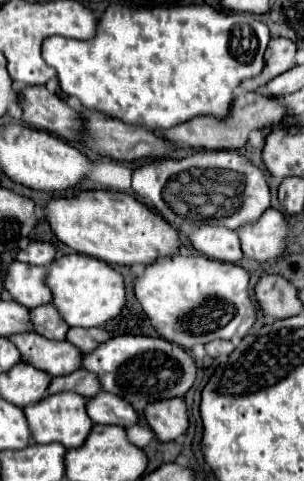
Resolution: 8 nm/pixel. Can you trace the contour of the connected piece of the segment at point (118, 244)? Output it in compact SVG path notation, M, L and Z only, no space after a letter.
M81 191L73 197L53 197L45 205L45 219L61 243L75 249L77 253L85 253L111 265L133 265L133 263L147 265L157 257L175 255L179 249L179 233L159 213L153 213L149 207L145 207L127 193Z

